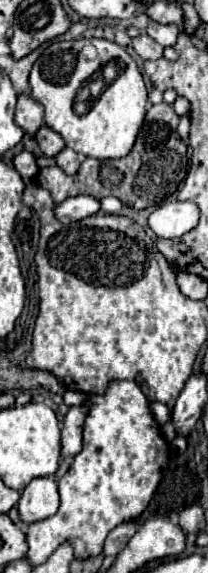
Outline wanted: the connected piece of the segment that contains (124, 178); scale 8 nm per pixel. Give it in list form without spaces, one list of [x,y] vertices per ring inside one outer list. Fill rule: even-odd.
[[[162,102],[150,106],[144,118],[144,126],[136,138],[136,144],[126,158],[102,160],[102,162],[96,158],[86,158],[76,174],[66,174],[60,166],[50,166],[42,168],[36,180],[42,188],[46,188],[52,194],[54,204],[60,204],[66,198],[78,194],[88,194],[100,200],[104,196],[110,196],[112,192],[112,196],[120,198],[124,206],[130,206],[134,210],[154,208],[176,192],[178,184],[182,182],[188,170],[186,144],[178,136],[176,126],[178,126],[178,114],[170,104]]]

